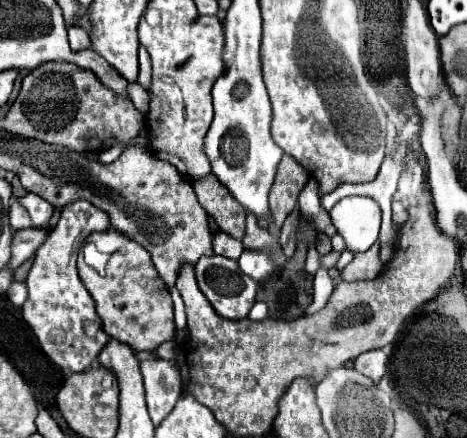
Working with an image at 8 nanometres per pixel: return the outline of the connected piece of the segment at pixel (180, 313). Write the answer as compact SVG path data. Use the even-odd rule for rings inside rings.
M170 288L170 294L172 294L172 300L174 300L174 314L176 314L176 324L178 324L176 328L182 330L184 328L184 302L182 302L176 288Z

